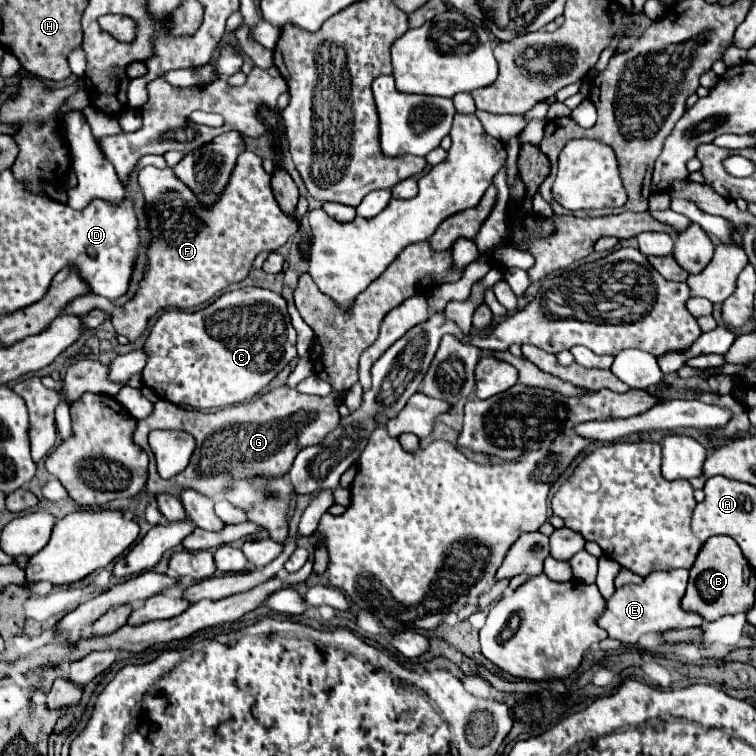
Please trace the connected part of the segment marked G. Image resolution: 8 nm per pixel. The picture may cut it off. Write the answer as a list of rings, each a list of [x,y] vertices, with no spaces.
[[[281,386],[265,392],[263,396],[237,404],[219,412],[199,412],[199,410],[183,410],[167,400],[157,400],[153,412],[137,420],[135,442],[149,450],[147,434],[155,428],[165,430],[185,430],[195,436],[197,448],[191,458],[191,464],[179,472],[177,476],[163,480],[155,468],[155,462],[149,462],[149,480],[147,490],[153,494],[173,492],[179,488],[191,486],[201,494],[223,494],[227,484],[239,478],[253,478],[259,474],[267,476],[283,476],[289,472],[295,454],[299,450],[323,442],[325,434],[329,434],[339,424],[339,406],[345,402],[345,392],[331,392],[329,396],[311,396],[301,394],[295,388]]]

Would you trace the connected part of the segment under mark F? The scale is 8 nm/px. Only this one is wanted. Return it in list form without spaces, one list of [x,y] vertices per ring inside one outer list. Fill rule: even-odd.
[[[255,152],[239,154],[227,190],[209,210],[199,208],[195,194],[175,178],[171,168],[159,170],[145,166],[139,170],[139,184],[147,200],[145,210],[153,240],[147,250],[149,266],[137,296],[119,308],[107,298],[88,292],[65,308],[67,314],[75,316],[86,315],[93,309],[111,310],[111,322],[117,334],[127,336],[131,342],[141,336],[157,310],[167,306],[189,310],[211,300],[223,288],[241,282],[249,274],[255,256],[263,250],[281,248],[301,228],[301,218],[308,211],[308,202],[302,196],[295,218],[279,208],[271,190],[271,176],[263,170],[261,156]]]

